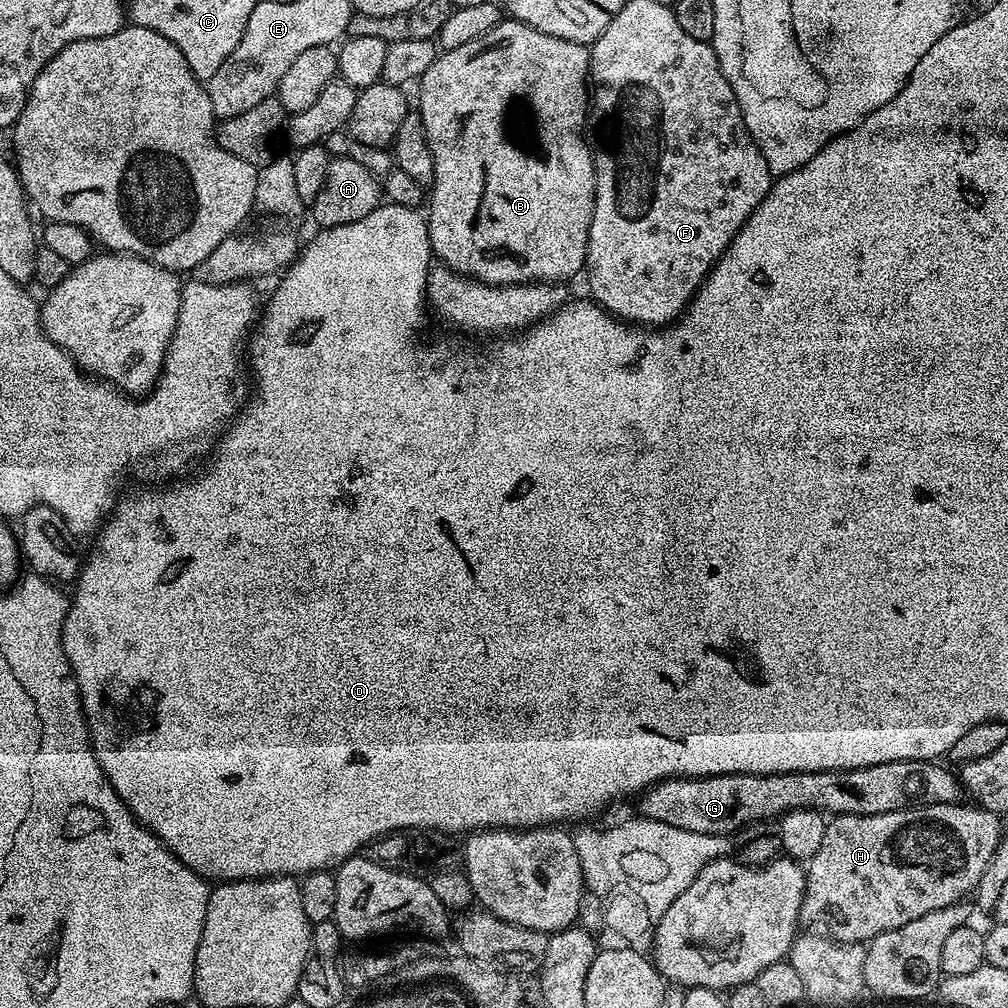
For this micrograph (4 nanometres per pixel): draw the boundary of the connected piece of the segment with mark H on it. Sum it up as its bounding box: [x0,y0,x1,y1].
[800,802,1002,944]

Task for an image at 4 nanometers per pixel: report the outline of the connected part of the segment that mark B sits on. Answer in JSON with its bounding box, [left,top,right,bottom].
[418,18,596,284]

